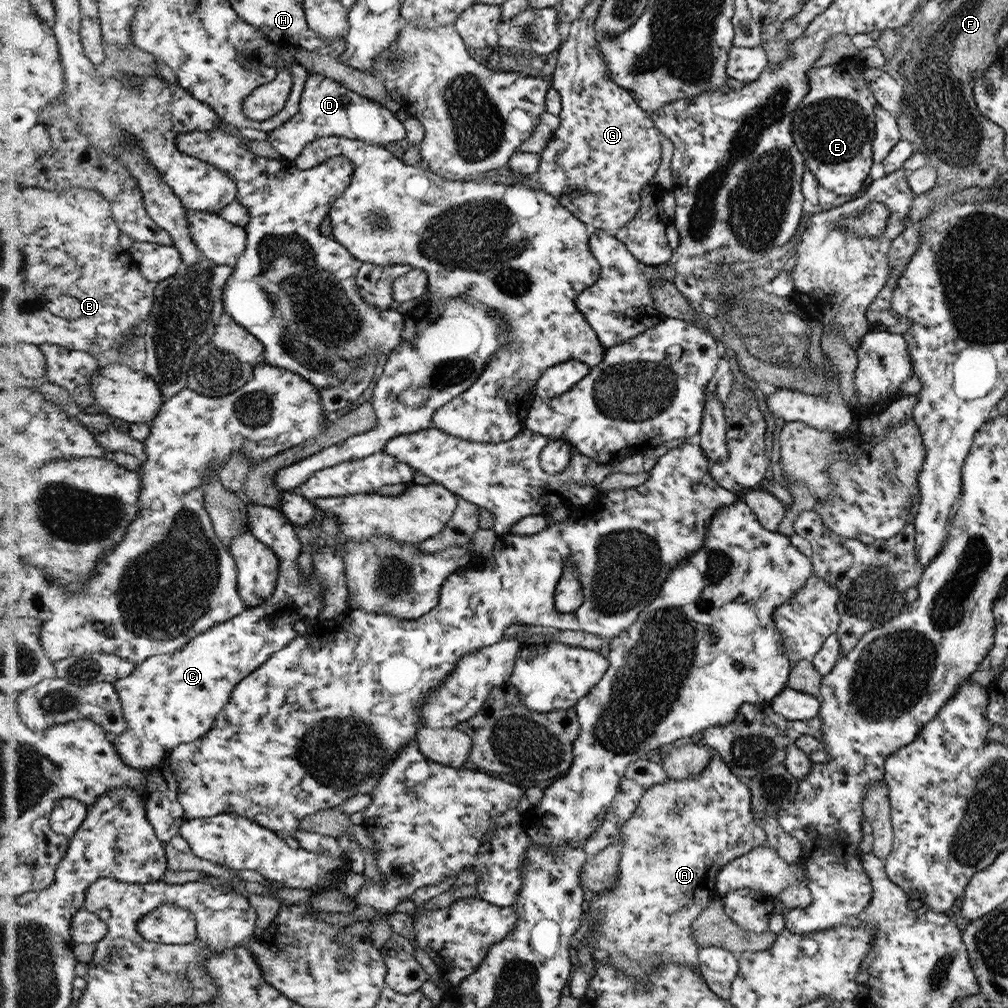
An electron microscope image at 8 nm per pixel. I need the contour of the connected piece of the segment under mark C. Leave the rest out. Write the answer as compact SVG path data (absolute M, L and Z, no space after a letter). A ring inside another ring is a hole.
M249 502L249 516L252 518L253 533L261 542L276 551L280 558L280 575L276 592L264 605L251 608L233 618L232 621L216 625L200 637L193 638L184 649L173 654L163 654L150 657L144 664L137 665L137 671L116 683L118 694L123 700L123 709L129 721L129 729L114 737L118 752L125 761L138 770L167 764L170 753L183 744L199 741L205 737L216 725L217 719L226 712L225 706L230 704L237 686L254 674L262 664L269 660L274 653L285 648L297 636L292 627L298 620L318 618L325 608L325 592L318 582L316 575L303 576L298 570L298 557L301 553L301 541L297 534L297 527L275 507L262 506Z

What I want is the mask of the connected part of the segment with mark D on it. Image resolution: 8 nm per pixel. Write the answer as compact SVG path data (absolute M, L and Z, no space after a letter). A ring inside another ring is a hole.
M312 74L308 78L308 82L306 82L305 92L300 102L300 112L290 118L289 121L286 121L284 125L280 125L277 129L268 132L267 141L278 151L278 154L281 154L282 158L287 161L293 161L301 156L301 152L306 145L328 135L358 139L383 146L388 142L398 142L398 140L405 138L405 128L403 122L396 118L396 114L389 107L382 106L381 103L358 95L356 92L350 91L345 84L326 78L323 74Z

